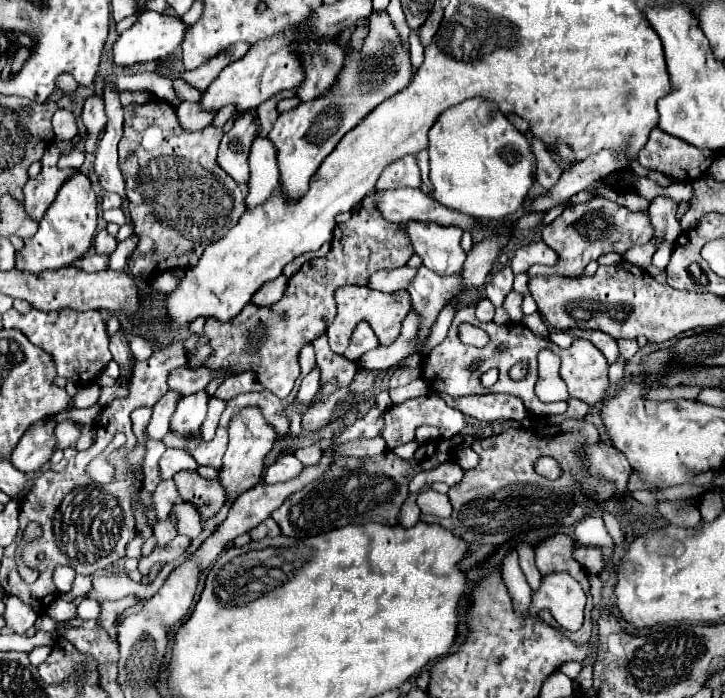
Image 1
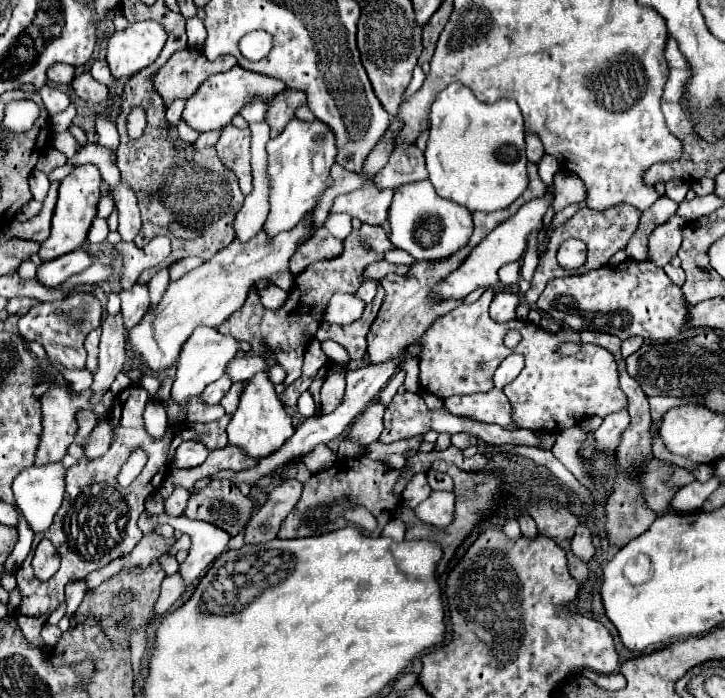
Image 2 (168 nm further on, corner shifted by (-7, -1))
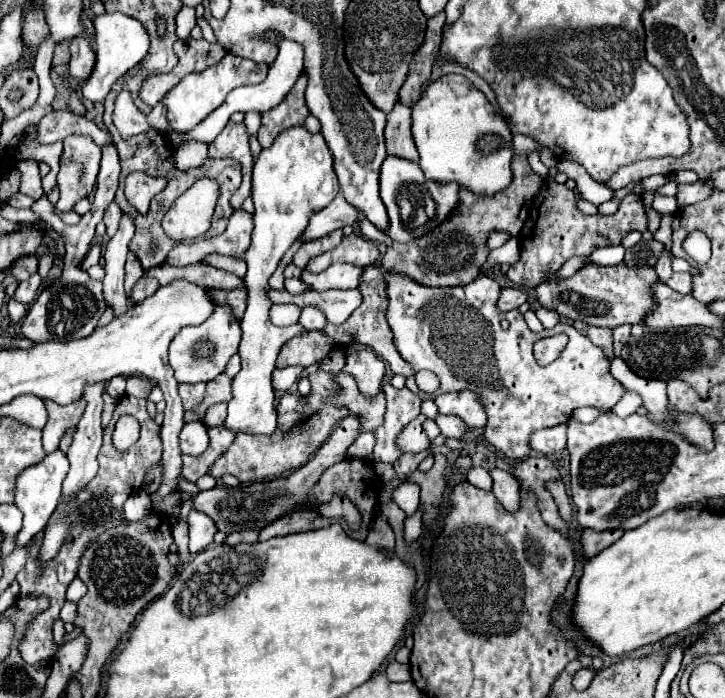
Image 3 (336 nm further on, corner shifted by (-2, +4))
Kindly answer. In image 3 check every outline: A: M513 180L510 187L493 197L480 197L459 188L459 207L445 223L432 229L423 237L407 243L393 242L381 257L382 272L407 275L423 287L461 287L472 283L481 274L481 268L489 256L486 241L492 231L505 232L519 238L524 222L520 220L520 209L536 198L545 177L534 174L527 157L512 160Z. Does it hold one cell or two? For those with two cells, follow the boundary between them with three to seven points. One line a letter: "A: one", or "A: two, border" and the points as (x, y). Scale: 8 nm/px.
A: one

